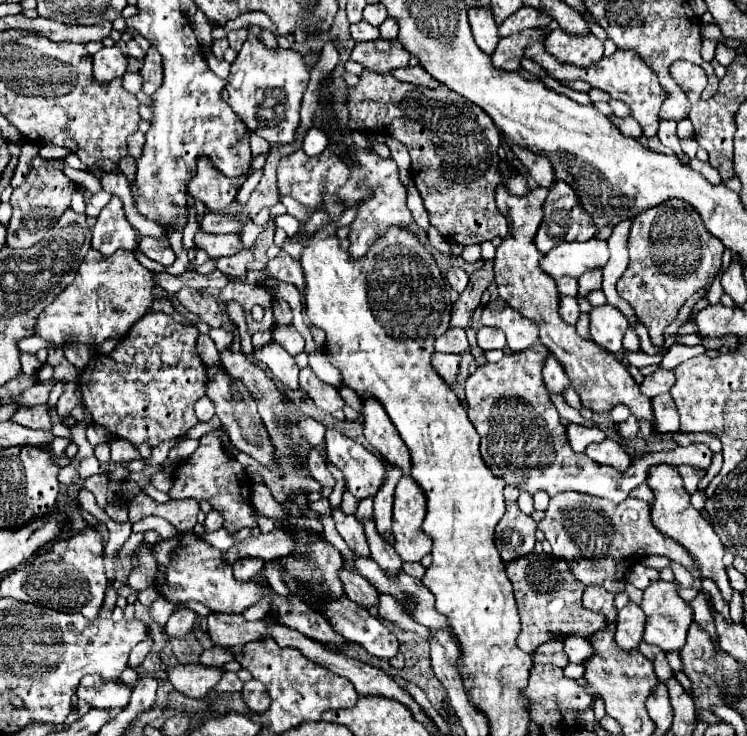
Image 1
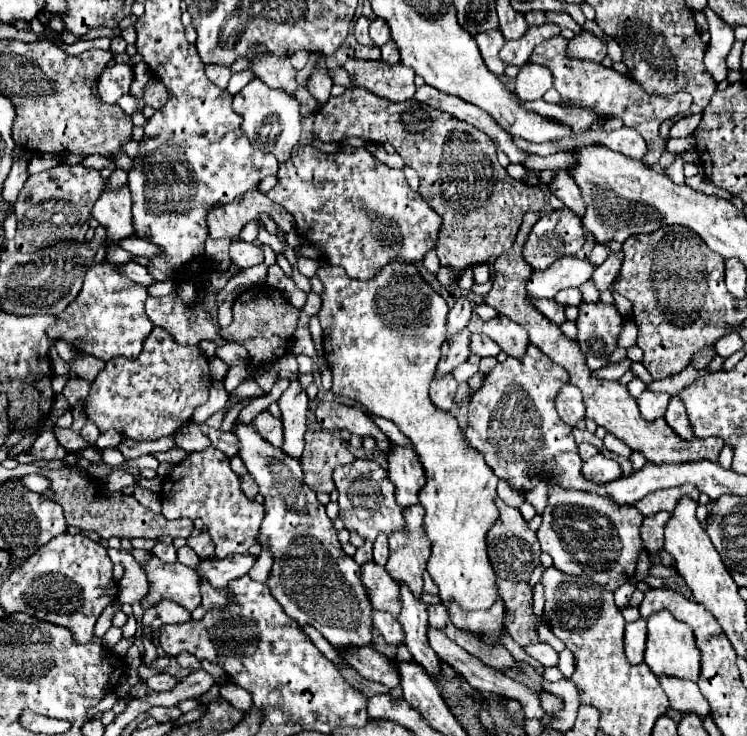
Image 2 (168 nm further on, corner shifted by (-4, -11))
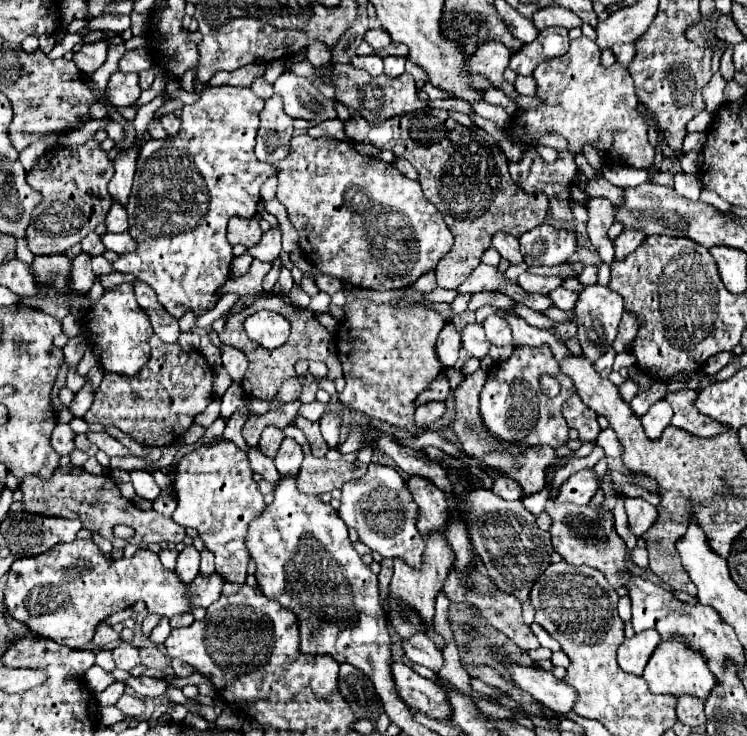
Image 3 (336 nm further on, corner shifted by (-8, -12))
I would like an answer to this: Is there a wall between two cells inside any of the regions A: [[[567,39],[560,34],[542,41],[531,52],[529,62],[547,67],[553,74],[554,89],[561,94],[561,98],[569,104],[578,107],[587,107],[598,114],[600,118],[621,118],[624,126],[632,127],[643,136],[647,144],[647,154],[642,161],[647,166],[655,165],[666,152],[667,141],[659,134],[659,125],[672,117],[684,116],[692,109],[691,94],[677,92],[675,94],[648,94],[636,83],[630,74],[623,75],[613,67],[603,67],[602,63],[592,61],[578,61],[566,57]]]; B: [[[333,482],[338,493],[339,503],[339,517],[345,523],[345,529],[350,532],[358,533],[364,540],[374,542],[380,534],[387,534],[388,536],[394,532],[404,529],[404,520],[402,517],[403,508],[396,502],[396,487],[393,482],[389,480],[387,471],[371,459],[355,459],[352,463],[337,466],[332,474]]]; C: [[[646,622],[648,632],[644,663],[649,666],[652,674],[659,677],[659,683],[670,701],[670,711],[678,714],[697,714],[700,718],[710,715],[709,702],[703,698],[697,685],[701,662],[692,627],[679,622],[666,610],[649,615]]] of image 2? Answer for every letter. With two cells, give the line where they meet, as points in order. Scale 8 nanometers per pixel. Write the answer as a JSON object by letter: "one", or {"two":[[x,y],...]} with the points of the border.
{"A":"one","B":"one","C":{"two":[[659,677],[666,674],[672,677],[687,678],[696,682]]}}

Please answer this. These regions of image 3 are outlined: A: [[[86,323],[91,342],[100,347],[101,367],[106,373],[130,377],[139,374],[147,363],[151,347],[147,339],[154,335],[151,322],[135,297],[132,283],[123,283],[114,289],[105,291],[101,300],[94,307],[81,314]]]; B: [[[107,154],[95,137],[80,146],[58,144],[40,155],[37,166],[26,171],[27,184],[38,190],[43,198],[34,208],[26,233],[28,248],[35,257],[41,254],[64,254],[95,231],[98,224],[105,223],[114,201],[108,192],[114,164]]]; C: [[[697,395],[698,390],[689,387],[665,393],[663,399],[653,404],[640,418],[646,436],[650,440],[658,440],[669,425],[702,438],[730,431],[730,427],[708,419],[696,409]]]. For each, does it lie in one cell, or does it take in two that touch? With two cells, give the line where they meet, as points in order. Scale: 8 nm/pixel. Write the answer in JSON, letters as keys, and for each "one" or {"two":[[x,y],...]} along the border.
{"A":"one","B":"one","C":{"two":[[661,399],[664,399],[672,409],[670,424]]}}

